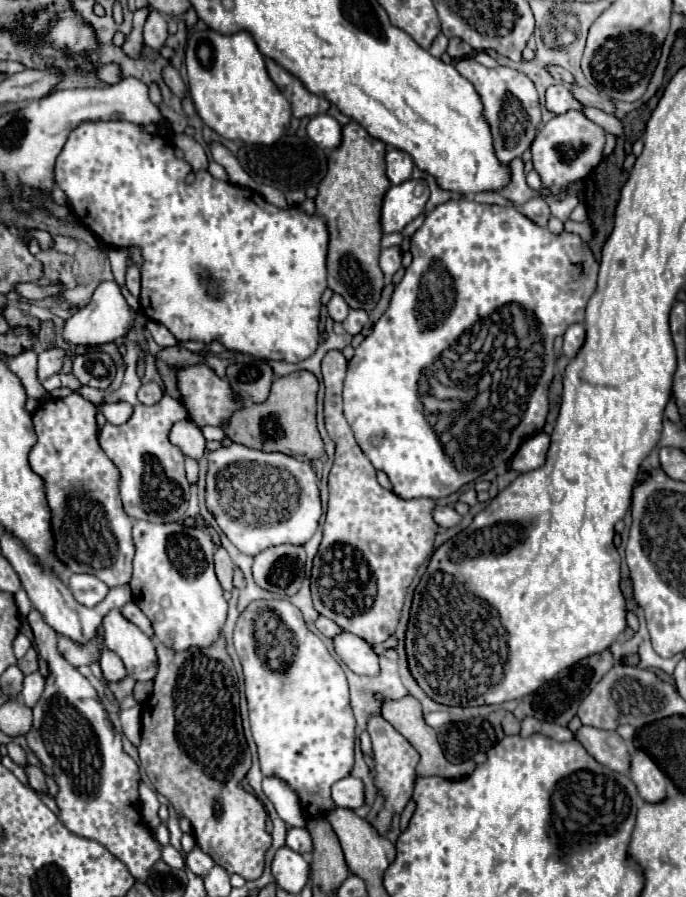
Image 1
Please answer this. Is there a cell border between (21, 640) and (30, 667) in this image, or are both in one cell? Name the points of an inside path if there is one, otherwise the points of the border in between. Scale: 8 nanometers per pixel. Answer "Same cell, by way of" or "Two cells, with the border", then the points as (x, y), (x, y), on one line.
Two cells, with the border (17, 659), (23, 658), (23, 656), (27, 653), (27, 650), (29, 650), (29, 648), (32, 648), (33, 646)

